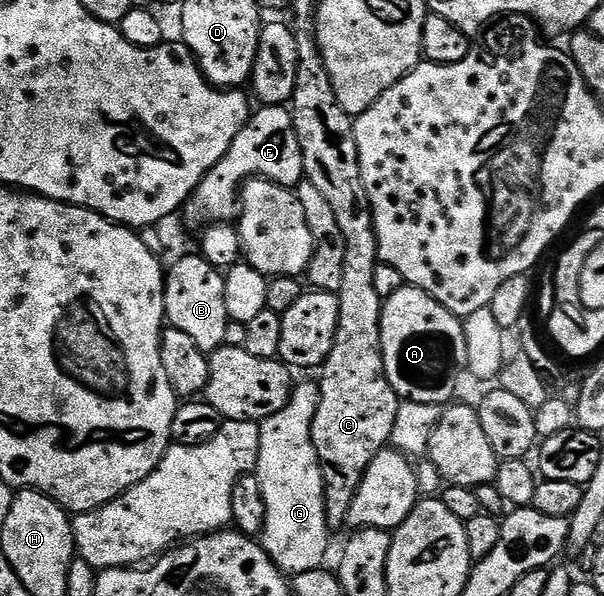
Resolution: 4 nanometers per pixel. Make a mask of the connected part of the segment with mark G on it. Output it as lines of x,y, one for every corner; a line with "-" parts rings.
313,380
303,381
294,386
289,403
277,411
277,415
266,417
261,422
261,447
255,464
254,476
261,483
261,495
265,495
265,523
261,534
263,550
284,575
294,575
301,571
313,571
324,568
327,557
327,512
323,494
323,476
319,466
319,456
313,447
311,424
317,415
319,406
319,387

